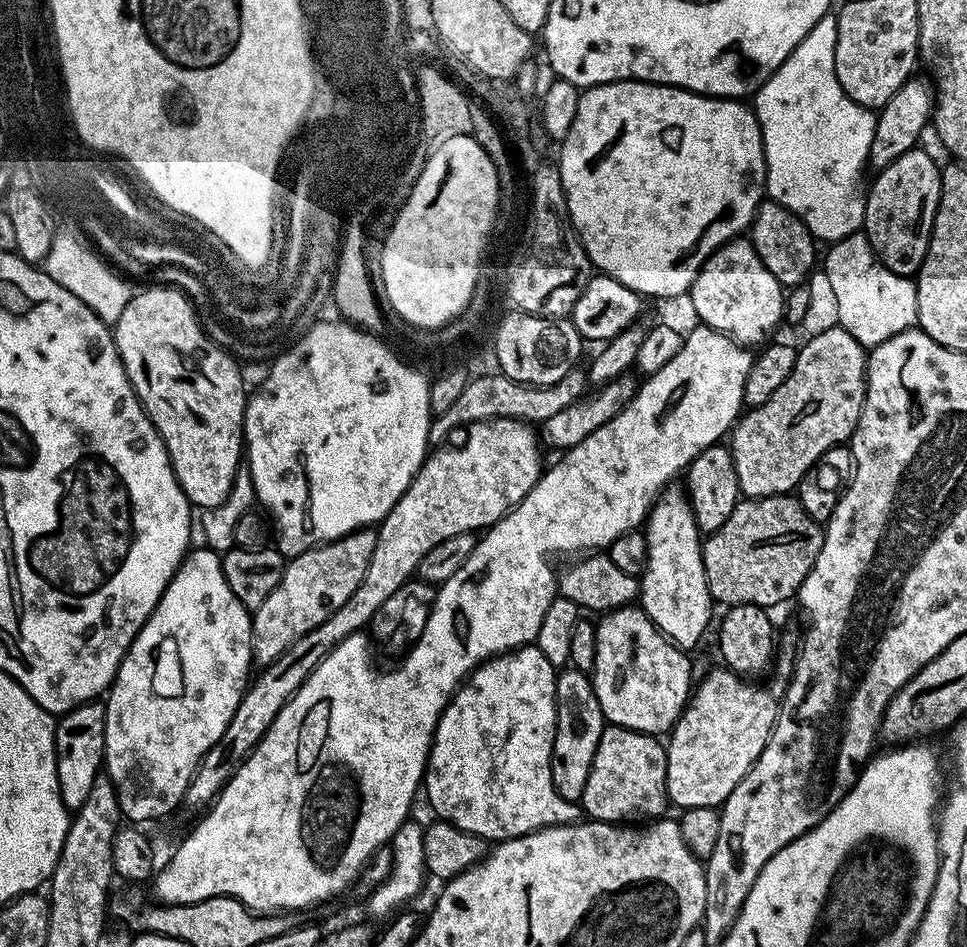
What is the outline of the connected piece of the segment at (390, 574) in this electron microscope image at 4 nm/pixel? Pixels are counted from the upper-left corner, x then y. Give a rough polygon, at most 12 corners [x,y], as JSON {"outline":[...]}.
{"outline":[[477,420],[380,521],[358,590],[249,683],[184,791],[204,810],[322,658],[422,558],[542,475],[537,429]]}

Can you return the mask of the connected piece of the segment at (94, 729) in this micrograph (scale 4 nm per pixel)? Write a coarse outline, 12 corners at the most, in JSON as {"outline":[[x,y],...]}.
{"outline":[[79,704],[56,722],[62,802],[86,802],[104,763],[104,709]]}

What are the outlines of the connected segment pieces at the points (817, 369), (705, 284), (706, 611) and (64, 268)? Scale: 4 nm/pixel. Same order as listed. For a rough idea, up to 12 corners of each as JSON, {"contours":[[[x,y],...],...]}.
{"contours":[[[831,327],[730,433],[745,497],[851,441],[865,348]],[[748,238],[729,240],[694,278],[701,325],[763,345],[785,289]],[[676,486],[652,505],[639,607],[677,648],[712,620],[702,533]],[[76,236],[42,267],[115,326],[133,285]]]}

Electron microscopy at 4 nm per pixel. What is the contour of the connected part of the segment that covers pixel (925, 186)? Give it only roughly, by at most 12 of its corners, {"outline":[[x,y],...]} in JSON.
{"outline":[[917,146],[879,169],[862,231],[915,277],[940,201],[941,165]]}

